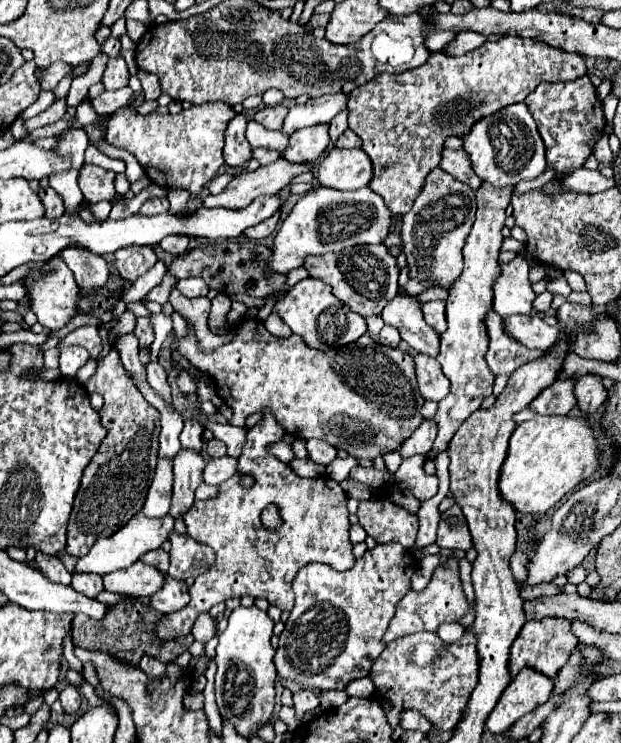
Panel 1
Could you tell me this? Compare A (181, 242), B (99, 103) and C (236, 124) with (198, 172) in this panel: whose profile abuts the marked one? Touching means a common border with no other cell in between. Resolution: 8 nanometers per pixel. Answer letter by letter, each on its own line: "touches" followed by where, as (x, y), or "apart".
A: apart
B: touches (120, 108)
C: touches (224, 139)

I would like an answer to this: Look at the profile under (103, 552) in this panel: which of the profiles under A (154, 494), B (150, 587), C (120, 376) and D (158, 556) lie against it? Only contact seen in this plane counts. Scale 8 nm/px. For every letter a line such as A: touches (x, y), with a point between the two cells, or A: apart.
A: touches (153, 517)
B: touches (122, 568)
C: touches (110, 534)
D: touches (149, 550)

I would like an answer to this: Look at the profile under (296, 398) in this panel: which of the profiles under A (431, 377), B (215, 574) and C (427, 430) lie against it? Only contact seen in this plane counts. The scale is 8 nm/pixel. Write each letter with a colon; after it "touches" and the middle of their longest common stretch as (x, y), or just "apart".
A: touches (416, 379)
B: touches (275, 419)
C: touches (411, 434)

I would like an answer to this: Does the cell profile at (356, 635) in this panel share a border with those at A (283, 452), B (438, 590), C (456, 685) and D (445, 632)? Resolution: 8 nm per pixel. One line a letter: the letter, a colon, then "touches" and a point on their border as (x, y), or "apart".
A: apart
B: touches (393, 617)
C: touches (376, 658)
D: apart

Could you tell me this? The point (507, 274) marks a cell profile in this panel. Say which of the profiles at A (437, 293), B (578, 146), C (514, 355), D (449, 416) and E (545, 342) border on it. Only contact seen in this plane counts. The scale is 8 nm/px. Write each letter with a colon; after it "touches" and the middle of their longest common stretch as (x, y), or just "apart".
A: apart
B: apart
C: touches (497, 313)
D: touches (493, 285)
E: touches (517, 314)

